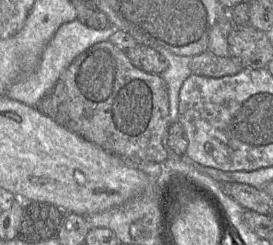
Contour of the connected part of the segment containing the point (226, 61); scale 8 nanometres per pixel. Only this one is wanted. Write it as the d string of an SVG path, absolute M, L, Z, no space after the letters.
M205 51L204 53L192 57L189 68L194 75L220 78L235 75L244 67L231 57L220 57L209 51Z

